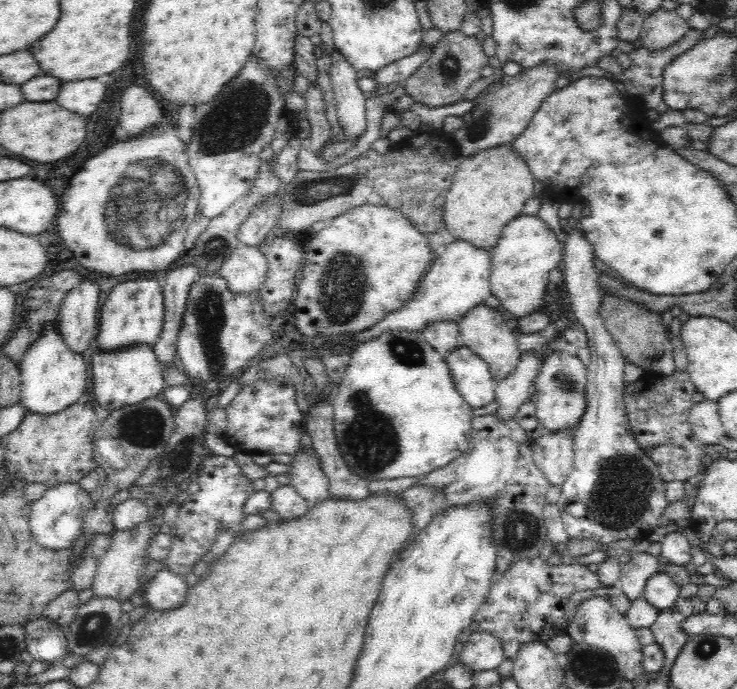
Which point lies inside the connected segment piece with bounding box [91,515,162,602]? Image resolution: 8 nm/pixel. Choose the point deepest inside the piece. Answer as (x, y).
(118, 573)

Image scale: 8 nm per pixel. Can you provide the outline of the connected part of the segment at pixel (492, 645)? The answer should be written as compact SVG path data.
M475 630L469 641L464 644L460 656L456 656L455 659L462 661L474 672L482 672L497 669L506 658L500 637L492 632Z

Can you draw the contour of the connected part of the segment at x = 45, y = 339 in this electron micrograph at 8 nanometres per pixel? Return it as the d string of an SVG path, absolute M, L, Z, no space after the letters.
M57 322L42 328L40 336L24 352L19 368L22 378L20 405L26 407L26 412L58 412L84 394L87 364L82 353L76 353L68 347Z

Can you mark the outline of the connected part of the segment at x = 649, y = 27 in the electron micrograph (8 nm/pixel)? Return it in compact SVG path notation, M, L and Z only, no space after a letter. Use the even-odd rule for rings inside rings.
M655 8L646 14L640 39L642 46L650 50L669 47L680 40L690 29L689 19L680 17L675 9Z

